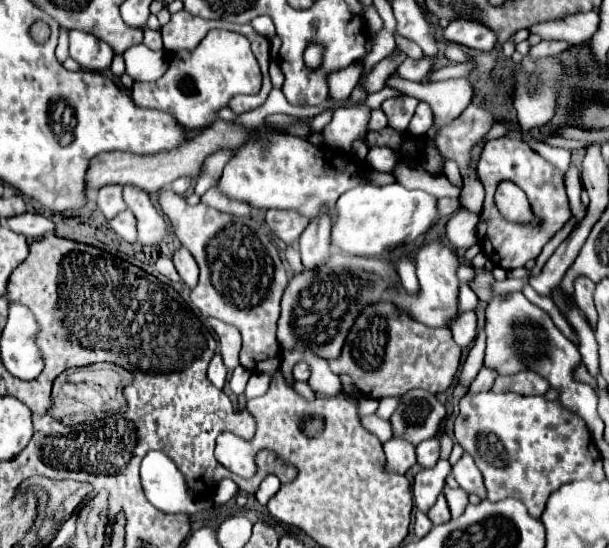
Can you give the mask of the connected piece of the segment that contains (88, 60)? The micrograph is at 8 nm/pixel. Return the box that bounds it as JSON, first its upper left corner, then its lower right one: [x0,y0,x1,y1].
[69,30,113,72]

